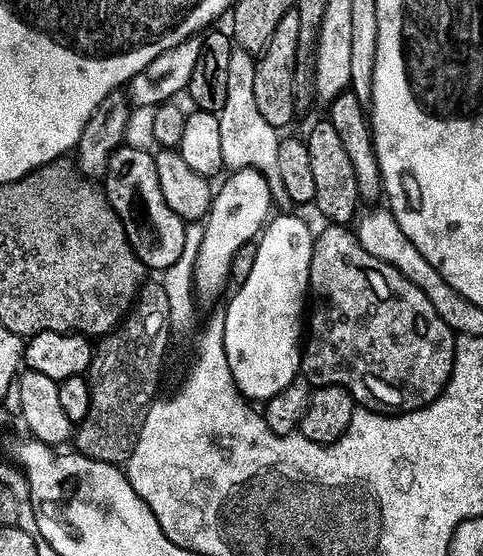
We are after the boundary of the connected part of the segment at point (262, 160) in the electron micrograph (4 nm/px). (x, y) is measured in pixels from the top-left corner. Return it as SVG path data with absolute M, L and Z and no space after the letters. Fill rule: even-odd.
M235 47L232 64L229 67L228 100L218 116L220 134L224 141L224 162L226 168L237 170L251 168L260 171L271 184L271 194L275 201L287 199L284 182L280 178L277 166L281 144L279 129L268 126L264 114L260 114L260 106L256 106L256 70L255 57L242 48Z

